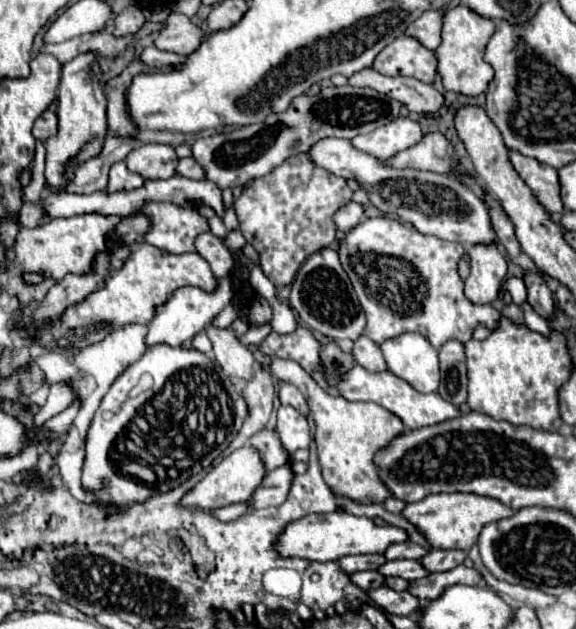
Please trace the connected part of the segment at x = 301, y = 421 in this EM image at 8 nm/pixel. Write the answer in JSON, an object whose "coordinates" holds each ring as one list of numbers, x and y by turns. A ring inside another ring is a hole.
{"coordinates":[[280,406,278,408,276,432,278,432,278,438,280,438,282,446,288,452,294,452,298,448,308,448,308,444,312,440,306,416,302,416,292,406]]}

